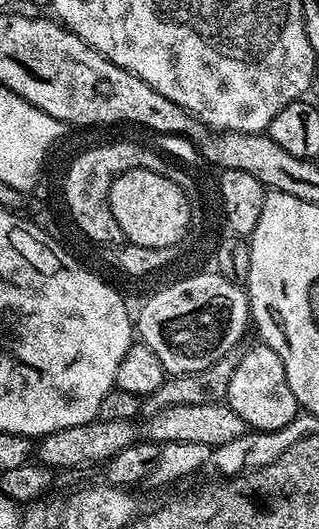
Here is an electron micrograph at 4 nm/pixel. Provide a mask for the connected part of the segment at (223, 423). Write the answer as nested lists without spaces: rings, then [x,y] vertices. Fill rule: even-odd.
[[[226,402],[201,406],[169,406],[165,410],[148,415],[148,420],[138,428],[135,420],[109,422],[94,419],[81,426],[69,426],[42,437],[37,444],[38,463],[52,470],[75,468],[78,464],[99,464],[112,460],[125,446],[133,446],[140,440],[153,440],[162,446],[169,442],[201,442],[206,448],[216,448],[249,431],[247,423]],[[39,452],[39,456],[38,456]]]

